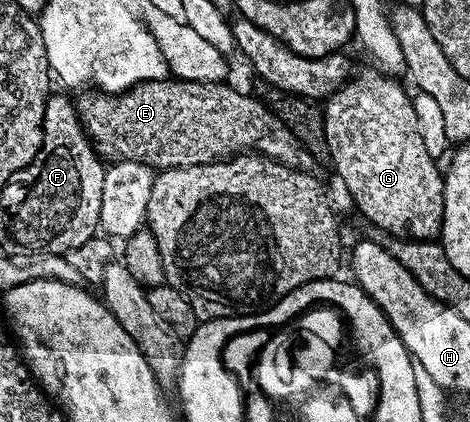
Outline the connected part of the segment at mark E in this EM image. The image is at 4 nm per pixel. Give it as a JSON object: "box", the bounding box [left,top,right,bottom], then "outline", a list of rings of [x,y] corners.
{"box":[78,78,316,173],"outline":[[[177,78],[145,80],[143,84],[132,86],[127,92],[98,94],[95,100],[79,99],[78,116],[82,119],[82,129],[94,145],[94,151],[110,162],[131,160],[149,164],[155,170],[165,170],[211,164],[251,152],[299,172],[313,173],[316,167],[314,156],[304,150],[296,134],[292,134],[292,130],[284,126],[284,122],[266,105],[266,101],[257,95],[249,96],[238,88],[229,88],[228,85],[226,82],[213,84]]]}

